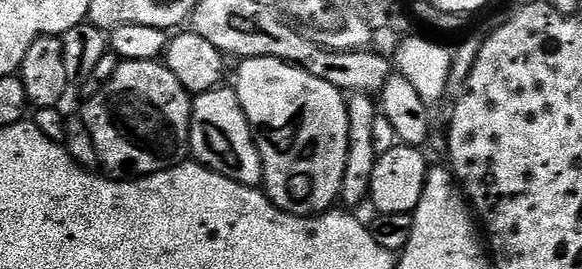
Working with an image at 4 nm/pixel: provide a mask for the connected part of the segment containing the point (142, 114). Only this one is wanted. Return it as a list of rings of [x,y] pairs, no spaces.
[[[119,61],[116,76],[96,96],[85,99],[82,123],[96,144],[103,171],[114,176],[145,176],[164,172],[191,157],[192,95],[161,61]]]

